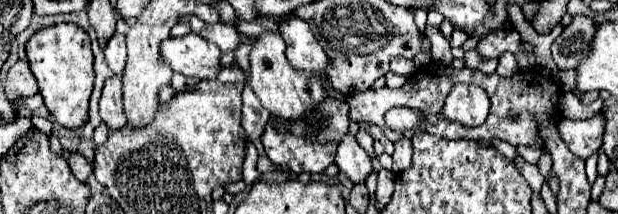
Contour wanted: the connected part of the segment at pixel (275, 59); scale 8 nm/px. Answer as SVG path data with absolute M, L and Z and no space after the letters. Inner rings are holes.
M265 31L261 37L257 37L253 43L253 51L249 55L249 63L251 63L249 85L255 91L261 105L271 113L271 117L287 123L303 117L305 113L317 109L323 103L325 93L319 79L311 79L309 75L299 75L299 71L295 71L289 65L285 57L285 43L279 33Z

